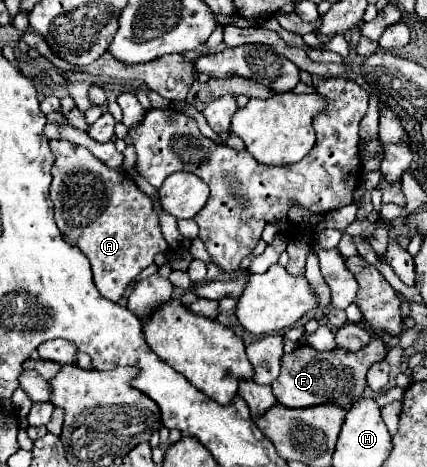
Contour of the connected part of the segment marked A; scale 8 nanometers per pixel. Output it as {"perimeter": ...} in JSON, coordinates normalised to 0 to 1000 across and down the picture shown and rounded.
{"perimeter":[[[117,300],[117,321],[126,330],[122,355],[122,394],[117,394],[117,424],[126,433],[131,480],[169,527],[187,531],[211,565],[220,587],[220,608],[234,630],[262,647],[276,647],[309,595],[319,595],[342,570],[361,561],[370,540],[393,535],[393,518],[375,497],[370,458],[361,450],[356,428],[314,394],[314,385],[281,364],[253,360],[239,343],[230,343],[206,317],[164,308],[159,300]]]}

